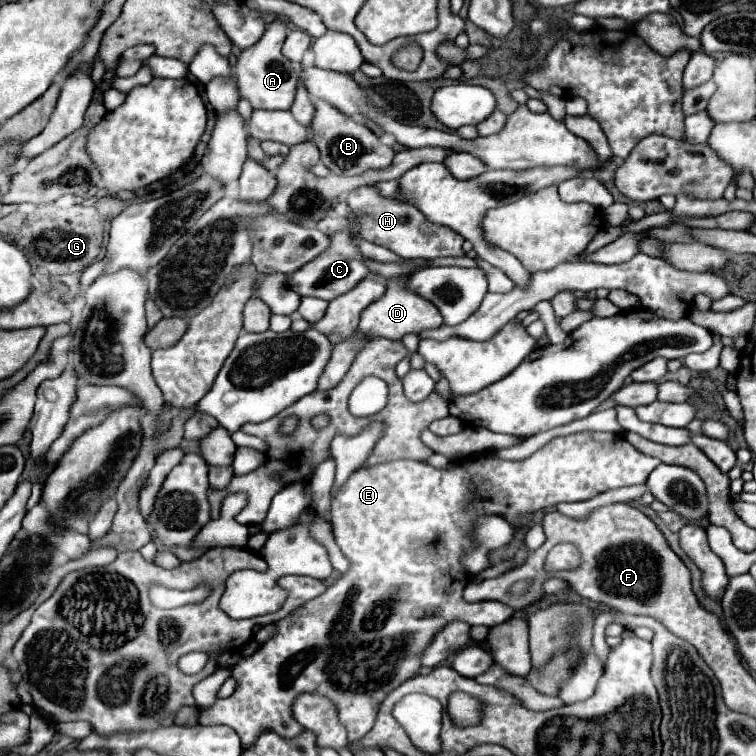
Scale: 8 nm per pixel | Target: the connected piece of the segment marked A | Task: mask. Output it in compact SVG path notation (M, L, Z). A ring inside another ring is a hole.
M273 20L267 26L267 32L263 38L251 46L247 52L241 52L235 68L235 76L239 82L239 92L241 98L247 98L253 108L263 108L263 110L289 110L293 100L295 100L295 88L297 88L297 72L293 64L281 54L283 40L287 36L289 28L281 20Z

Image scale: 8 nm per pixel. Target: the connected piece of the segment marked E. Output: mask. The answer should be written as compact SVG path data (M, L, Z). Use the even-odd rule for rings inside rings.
M587 430L553 438L529 458L517 462L497 458L491 452L481 452L473 454L473 458L467 456L451 460L447 468L433 468L415 460L395 460L359 468L335 492L331 502L333 536L341 552L351 562L349 570L321 596L279 620L277 634L255 654L241 658L231 666L231 676L239 682L237 690L229 698L217 700L211 708L203 710L199 722L231 726L239 734L243 748L251 748L263 732L295 738L305 728L293 718L293 702L299 694L317 692L335 704L339 722L345 726L349 740L355 742L363 738L375 724L377 710L385 696L405 680L419 674L419 658L431 644L435 632L451 620L491 628L513 616L515 610L501 602L471 604L463 600L467 572L461 558L477 546L471 532L473 522L479 516L495 514L505 518L511 526L527 526L535 512L561 502L581 502L611 488L645 484L651 470L659 464L661 462L657 458L641 454L619 434Z

